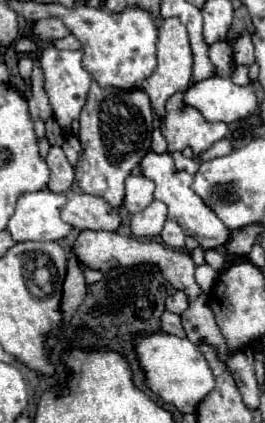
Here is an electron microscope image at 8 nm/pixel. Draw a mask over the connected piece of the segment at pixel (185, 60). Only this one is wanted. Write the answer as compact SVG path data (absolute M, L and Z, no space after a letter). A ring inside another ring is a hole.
M167 18L161 22L159 28L159 40L157 40L157 68L155 72L141 82L141 88L151 98L151 108L157 118L165 116L165 104L167 100L177 92L187 92L187 88L193 84L193 52L189 44L189 34L185 24L179 18Z

